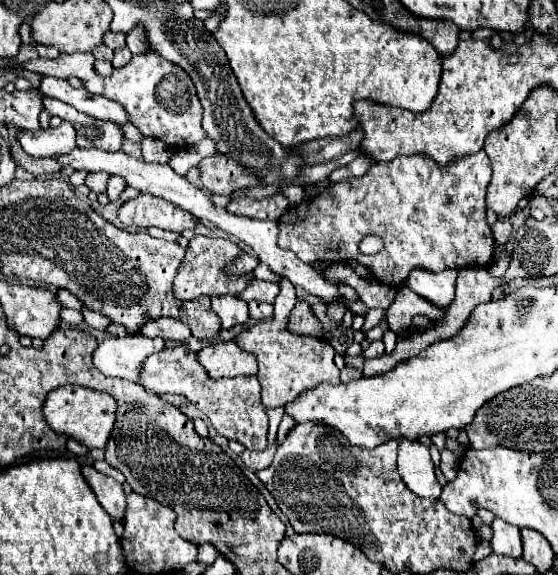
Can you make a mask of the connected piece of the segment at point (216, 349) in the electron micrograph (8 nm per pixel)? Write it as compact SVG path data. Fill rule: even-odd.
M214 342L198 352L198 362L206 374L214 380L236 378L236 376L254 376L258 372L256 358L252 354L236 348L236 342Z

